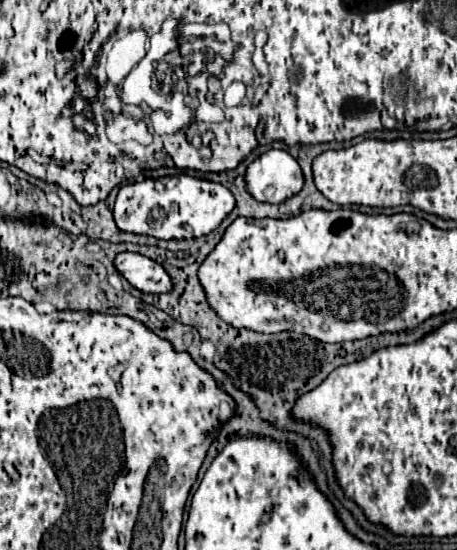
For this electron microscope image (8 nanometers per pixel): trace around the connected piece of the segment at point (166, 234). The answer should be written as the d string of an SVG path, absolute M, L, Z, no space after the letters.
M181 174L181 176L163 176L157 180L149 178L143 182L123 186L117 194L113 216L115 216L115 224L119 230L133 232L133 234L147 234L159 240L171 240L171 238L181 240L181 238L199 238L199 236L213 232L233 208L235 208L235 198L223 184L201 180L189 174Z

